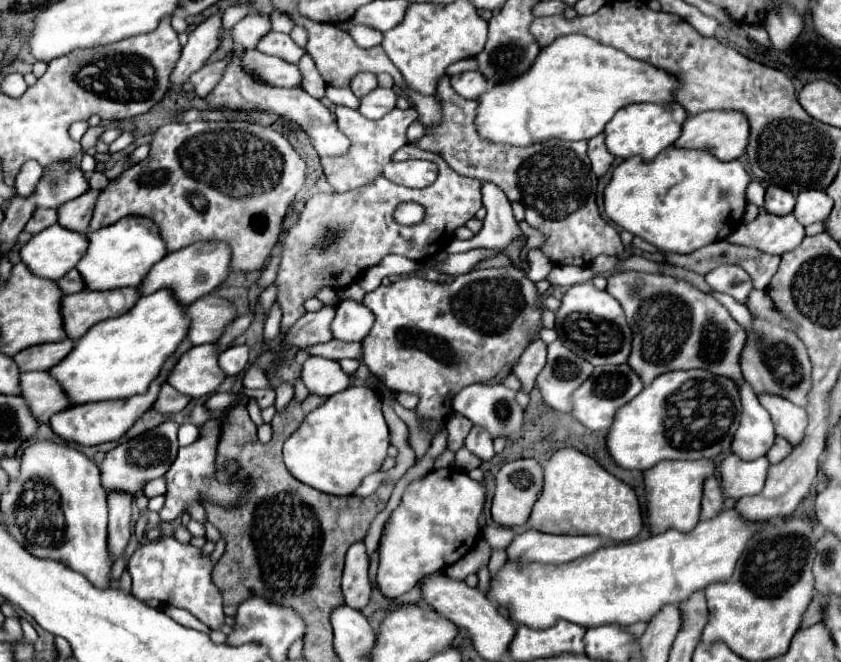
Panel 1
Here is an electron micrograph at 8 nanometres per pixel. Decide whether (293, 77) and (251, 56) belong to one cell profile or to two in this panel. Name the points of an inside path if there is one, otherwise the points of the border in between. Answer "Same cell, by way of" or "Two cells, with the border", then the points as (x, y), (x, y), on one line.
Same cell, by way of (273, 62)

